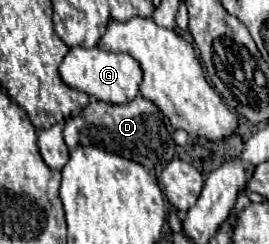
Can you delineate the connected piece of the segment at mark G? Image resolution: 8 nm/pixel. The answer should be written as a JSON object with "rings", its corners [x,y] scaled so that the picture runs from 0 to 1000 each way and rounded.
{"rings":[[[290,184],[245,217],[245,234],[223,266],[223,316],[238,324],[245,348],[342,389],[364,414],[454,430],[454,422],[491,414],[520,381],[528,283],[520,283],[513,250],[468,217],[416,217],[379,193],[320,201],[320,193]]]}

